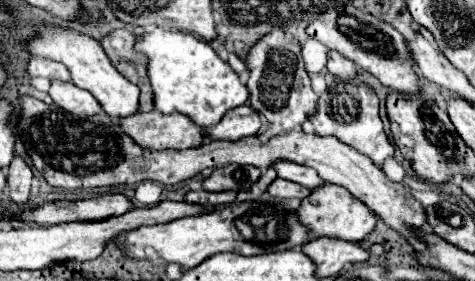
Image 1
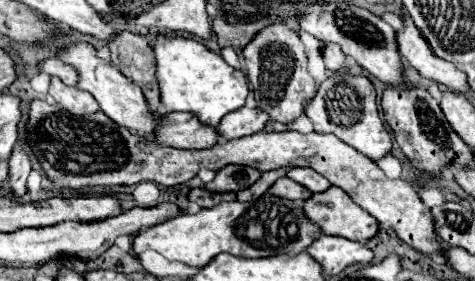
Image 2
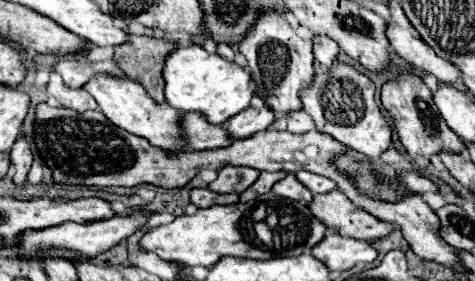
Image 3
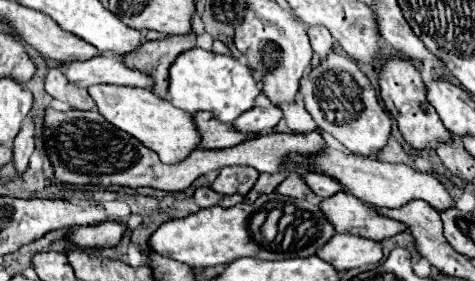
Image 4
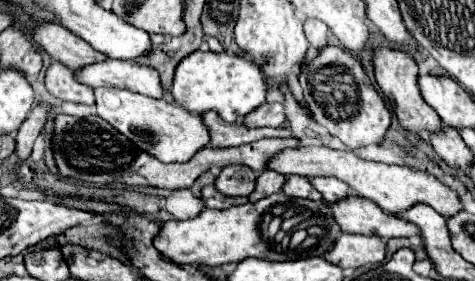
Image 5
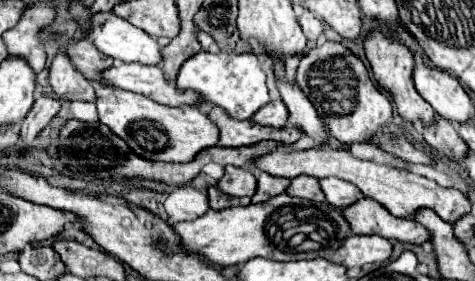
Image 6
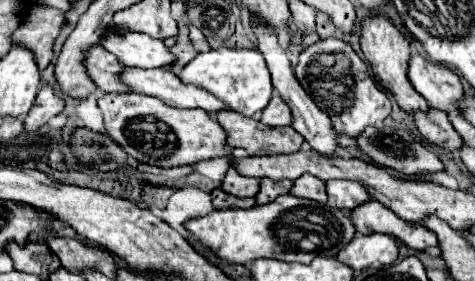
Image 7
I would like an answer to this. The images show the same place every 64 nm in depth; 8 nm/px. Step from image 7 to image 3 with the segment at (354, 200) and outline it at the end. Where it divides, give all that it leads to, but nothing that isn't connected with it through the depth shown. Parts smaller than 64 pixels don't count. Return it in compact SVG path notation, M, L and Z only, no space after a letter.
M300 170L296 172L296 178L314 194L324 194L324 192L330 192L336 188L336 184L324 176L316 176L314 172L308 172L308 170Z

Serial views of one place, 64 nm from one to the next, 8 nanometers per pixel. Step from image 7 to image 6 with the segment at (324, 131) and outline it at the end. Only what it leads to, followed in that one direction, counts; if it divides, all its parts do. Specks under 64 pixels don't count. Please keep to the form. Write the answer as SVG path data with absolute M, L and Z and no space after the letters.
M276 62L274 64L274 74L278 80L278 90L282 94L284 104L290 110L290 122L294 126L300 126L310 138L314 138L318 144L324 144L328 134L324 132L324 124L318 118L318 112L314 110L314 106L310 104L310 100L302 94L302 90L294 84L290 84L284 76L284 64Z

